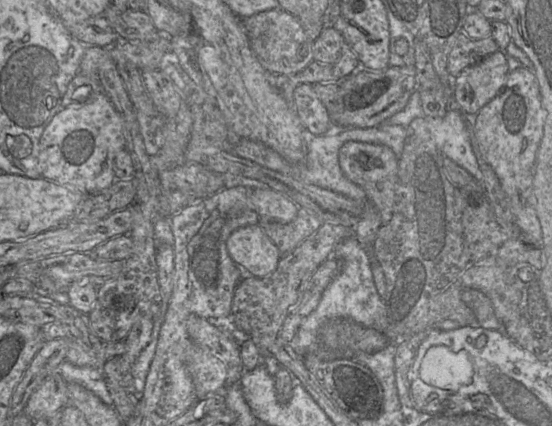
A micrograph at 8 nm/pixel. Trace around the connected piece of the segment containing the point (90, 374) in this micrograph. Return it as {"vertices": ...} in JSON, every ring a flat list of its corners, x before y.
{"vertices":[[63,361,56,370,67,384,79,384,98,396,104,404,115,408,101,367,76,366]]}

